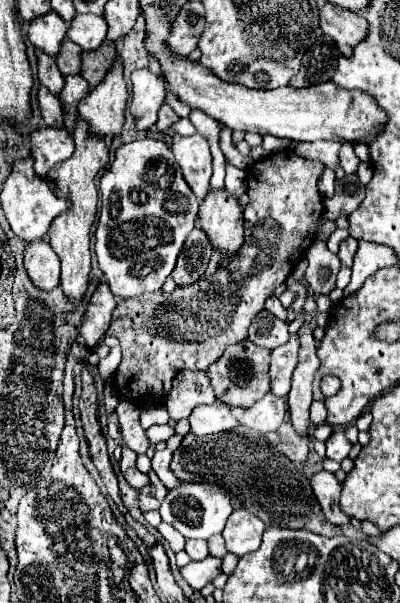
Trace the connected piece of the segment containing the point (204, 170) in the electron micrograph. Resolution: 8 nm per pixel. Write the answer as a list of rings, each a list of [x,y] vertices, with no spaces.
[[[198,133],[190,137],[174,135],[174,143],[170,149],[184,173],[186,183],[196,193],[198,201],[204,201],[206,193],[210,191],[212,177],[212,155],[208,141]]]

